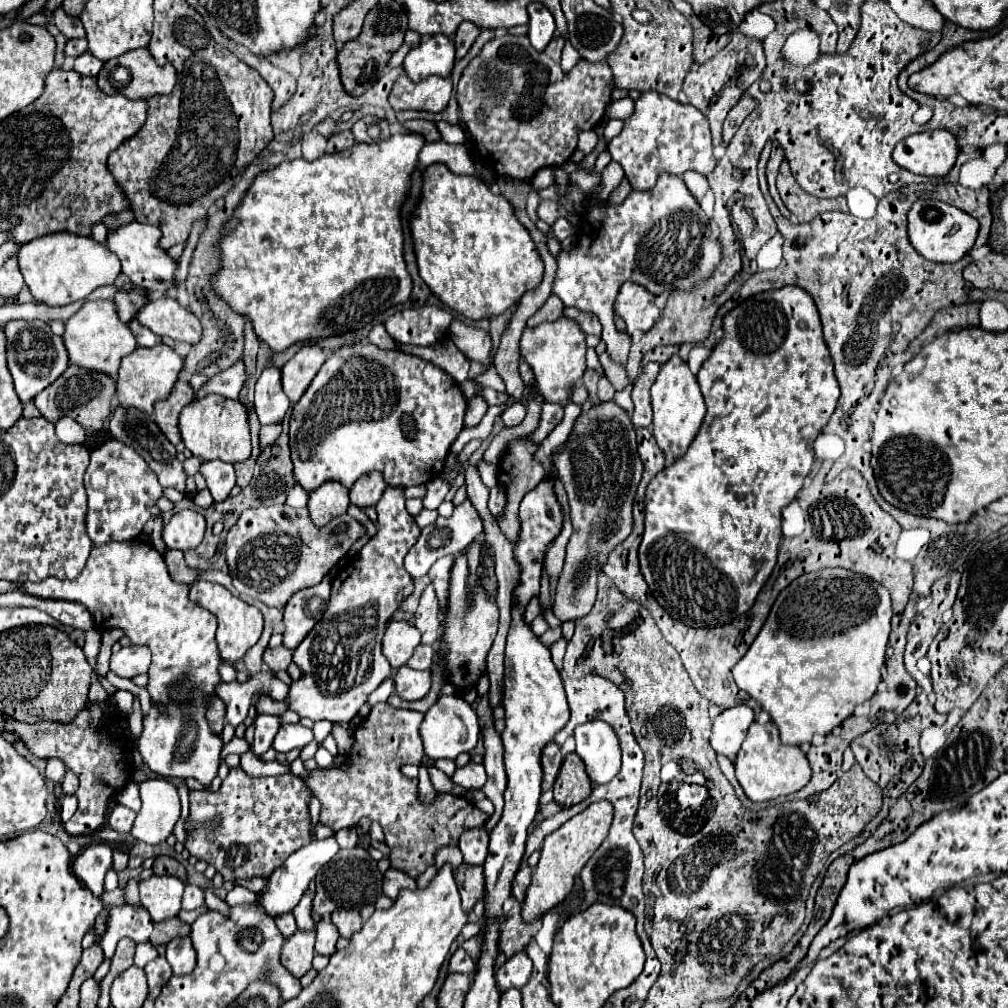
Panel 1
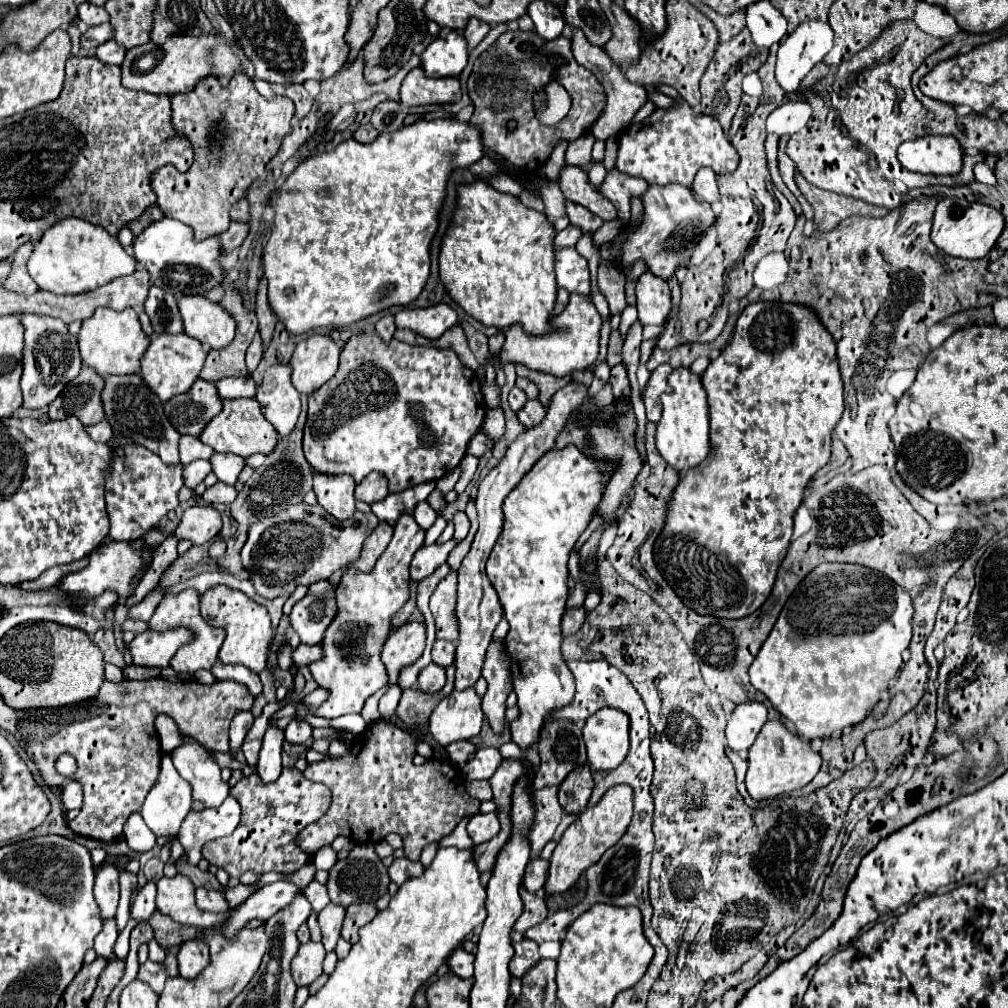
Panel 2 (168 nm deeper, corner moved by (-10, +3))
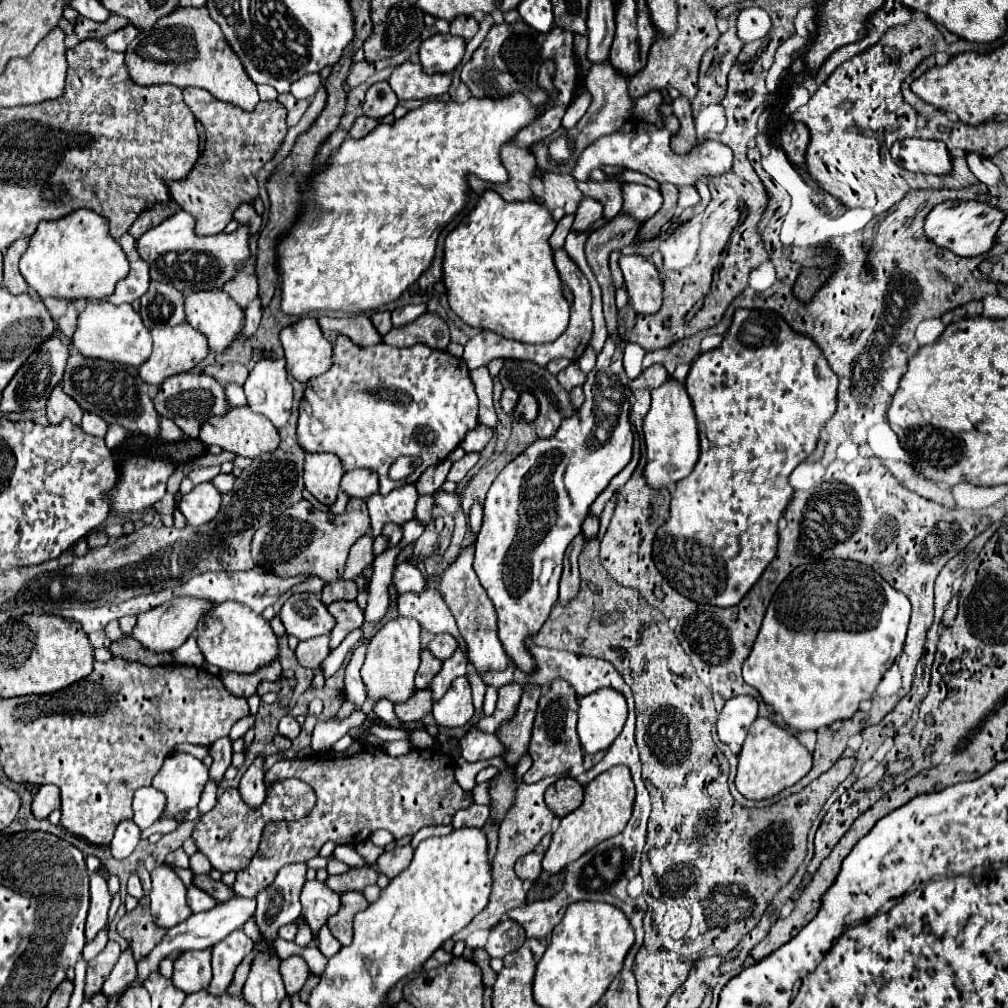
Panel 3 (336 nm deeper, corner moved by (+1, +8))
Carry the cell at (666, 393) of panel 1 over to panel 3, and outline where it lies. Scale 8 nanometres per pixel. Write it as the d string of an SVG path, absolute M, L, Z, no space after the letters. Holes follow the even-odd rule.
M670 378L666 384L652 392L652 406L644 418L642 432L646 442L644 480L650 488L672 488L678 480L686 478L694 470L700 454L698 424L684 384Z

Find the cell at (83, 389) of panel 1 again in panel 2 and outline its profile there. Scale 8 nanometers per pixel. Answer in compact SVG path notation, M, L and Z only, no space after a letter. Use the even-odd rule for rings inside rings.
M83 367L81 373L65 385L61 395L49 405L51 419L67 419L75 415L83 425L97 425L105 419L105 411L101 405L101 385L105 379L89 369Z

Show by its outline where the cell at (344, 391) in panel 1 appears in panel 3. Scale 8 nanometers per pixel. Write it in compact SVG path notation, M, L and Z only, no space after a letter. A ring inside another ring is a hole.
M338 336L334 340L334 360L332 360L332 366L322 374L322 376L314 376L314 380L308 380L306 384L306 392L304 392L304 398L300 402L300 418L298 418L298 442L300 446L306 450L306 452L332 452L336 454L340 460L342 460L342 468L344 470L356 470L356 468L370 468L378 474L380 478L380 494L388 494L392 492L394 488L398 486L404 486L404 484L414 484L418 480L418 476L428 468L428 466L434 466L434 464L440 464L444 458L448 458L448 454L460 446L460 442L464 440L464 436L474 430L478 426L478 398L476 398L476 392L474 392L474 384L468 376L468 368L466 368L466 362L462 358L454 358L450 356L448 352L438 352L438 350L430 350L428 346L424 344L416 344L416 346L410 346L410 348L394 348L394 346L388 346L384 342L376 344L376 346L368 346L368 348L360 348L356 344L352 344L348 338L344 336ZM398 456L418 456L422 458L422 464L404 480L390 480L388 478L388 468L392 466L392 462L398 458Z

